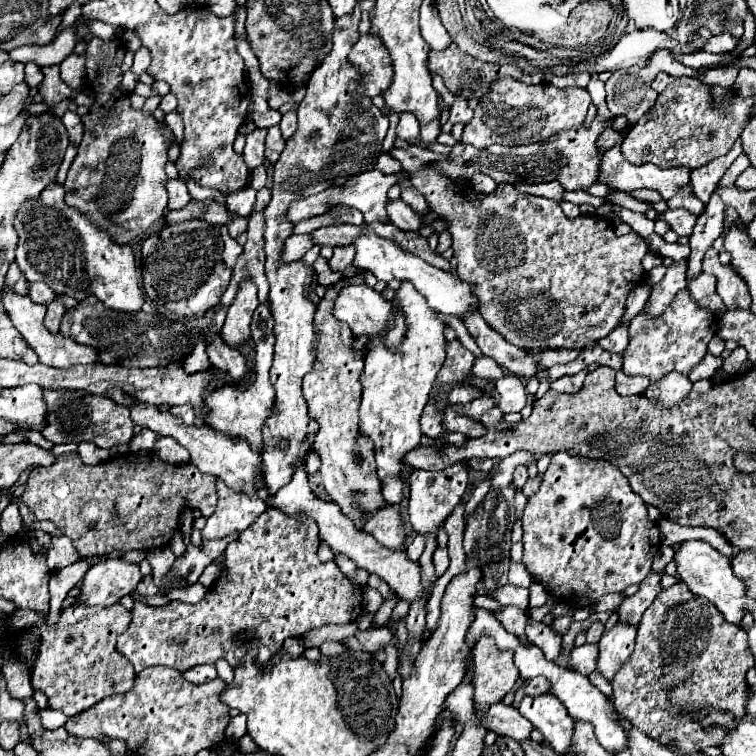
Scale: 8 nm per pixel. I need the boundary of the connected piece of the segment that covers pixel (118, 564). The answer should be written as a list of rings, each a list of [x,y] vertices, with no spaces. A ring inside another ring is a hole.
[[[106,560],[94,564],[80,586],[80,594],[74,598],[74,604],[86,606],[106,606],[116,604],[124,594],[134,592],[136,584],[142,580],[142,574],[136,564],[124,560]]]

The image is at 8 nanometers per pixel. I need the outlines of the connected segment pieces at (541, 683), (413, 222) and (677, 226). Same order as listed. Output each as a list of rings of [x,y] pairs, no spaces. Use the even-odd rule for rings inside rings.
[[[532,678],[522,684],[522,690],[526,696],[538,696],[548,690],[548,682],[546,682],[546,678]]]
[[[402,200],[394,202],[394,204],[388,204],[388,216],[390,216],[390,222],[396,224],[400,230],[406,230],[406,232],[418,232],[422,228],[422,218],[418,212],[414,212],[408,204],[404,204]]]
[[[682,208],[680,210],[666,210],[658,218],[664,218],[678,236],[690,236],[690,232],[694,230],[694,224],[696,224],[696,216],[682,210]]]

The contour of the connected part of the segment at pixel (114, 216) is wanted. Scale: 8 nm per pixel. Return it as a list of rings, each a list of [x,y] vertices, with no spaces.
[[[94,38],[88,46],[86,76],[94,80],[96,102],[90,106],[90,112],[82,116],[84,138],[64,182],[66,204],[78,208],[96,228],[110,234],[116,244],[130,244],[144,234],[152,222],[164,216],[168,204],[164,164],[168,160],[166,150],[170,136],[166,136],[154,116],[132,110],[126,94],[118,90],[124,54],[126,48],[120,40],[102,42]]]

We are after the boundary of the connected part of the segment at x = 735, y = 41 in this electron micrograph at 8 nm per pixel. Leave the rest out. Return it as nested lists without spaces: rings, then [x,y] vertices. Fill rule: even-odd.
[[[724,32],[724,34],[718,34],[718,36],[712,36],[704,46],[702,50],[704,52],[714,52],[714,54],[722,54],[722,52],[732,52],[738,48],[742,40],[740,38],[734,38],[732,34]]]

